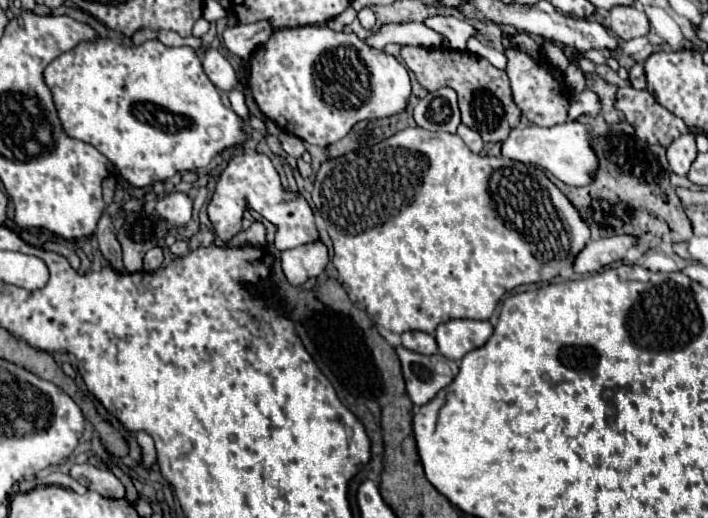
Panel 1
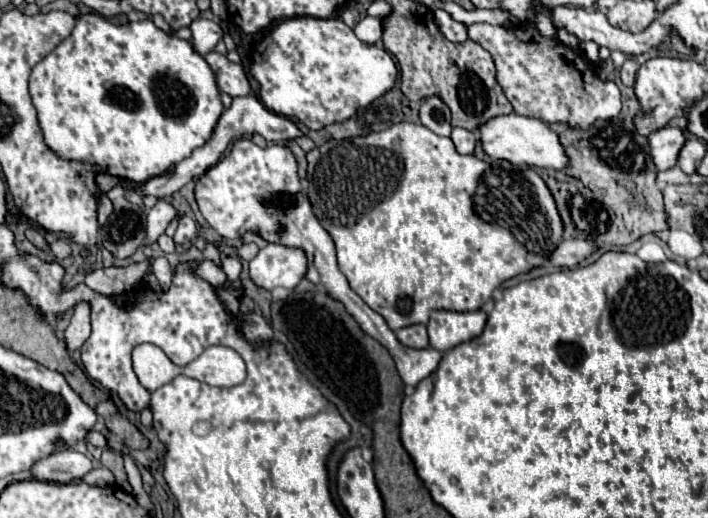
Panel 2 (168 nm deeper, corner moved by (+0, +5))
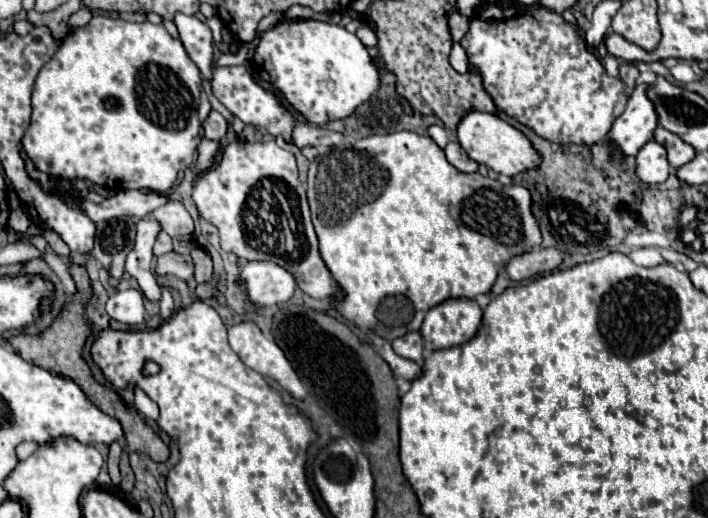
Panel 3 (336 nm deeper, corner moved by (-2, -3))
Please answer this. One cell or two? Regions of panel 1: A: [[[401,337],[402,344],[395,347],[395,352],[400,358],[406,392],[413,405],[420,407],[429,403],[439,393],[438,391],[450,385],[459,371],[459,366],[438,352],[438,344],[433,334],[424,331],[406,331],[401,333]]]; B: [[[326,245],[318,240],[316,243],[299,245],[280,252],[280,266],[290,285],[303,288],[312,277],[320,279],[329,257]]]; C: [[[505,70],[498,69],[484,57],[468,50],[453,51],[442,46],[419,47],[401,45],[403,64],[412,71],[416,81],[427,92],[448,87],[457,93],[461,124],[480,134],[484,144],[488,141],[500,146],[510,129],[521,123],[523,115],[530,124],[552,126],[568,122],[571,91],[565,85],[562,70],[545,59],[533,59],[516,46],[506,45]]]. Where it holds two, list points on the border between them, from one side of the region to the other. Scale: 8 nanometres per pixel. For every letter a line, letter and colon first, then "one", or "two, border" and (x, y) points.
A: two, border (401, 345), (422, 354), (438, 352)
B: one
C: two, border (505, 70), (511, 98), (521, 115)

